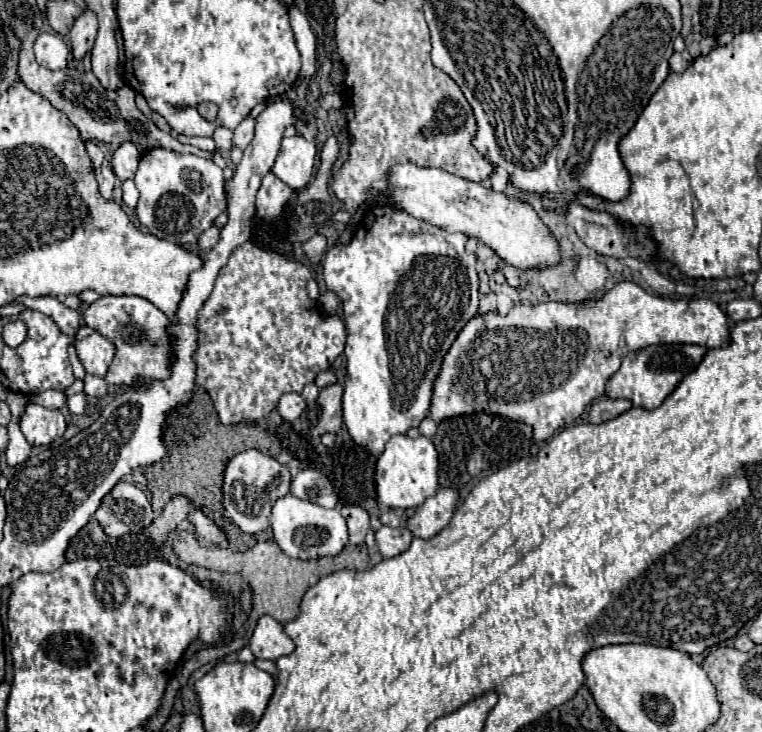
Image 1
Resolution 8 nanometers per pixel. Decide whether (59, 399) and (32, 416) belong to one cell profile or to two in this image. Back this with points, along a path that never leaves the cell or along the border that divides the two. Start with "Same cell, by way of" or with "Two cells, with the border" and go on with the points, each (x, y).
Two cells, with the border (29, 402), (36, 403), (37, 405), (42, 405), (43, 407), (48, 407), (49, 409), (63, 409)

